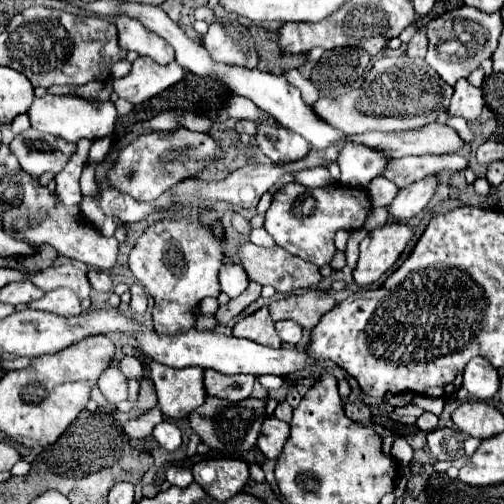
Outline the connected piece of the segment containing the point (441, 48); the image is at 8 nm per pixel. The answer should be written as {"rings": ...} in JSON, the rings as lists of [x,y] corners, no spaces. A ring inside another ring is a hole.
{"rings":[[[459,7],[453,11],[447,11],[427,25],[429,35],[429,51],[425,61],[439,73],[439,77],[449,83],[451,87],[461,79],[469,77],[471,71],[475,71],[485,59],[493,55],[497,49],[497,39],[503,31],[501,13],[483,15],[483,11],[475,11],[475,7]]]}

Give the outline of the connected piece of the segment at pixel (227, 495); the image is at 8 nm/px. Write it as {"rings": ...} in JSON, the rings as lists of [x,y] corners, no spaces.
{"rings":[[[205,459],[193,469],[195,483],[217,501],[227,501],[241,493],[249,479],[249,465],[239,459]]]}

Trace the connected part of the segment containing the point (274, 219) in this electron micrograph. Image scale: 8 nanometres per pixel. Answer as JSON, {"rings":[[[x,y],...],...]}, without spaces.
{"rings":[[[287,183],[273,195],[273,203],[265,213],[265,229],[273,237],[273,241],[291,255],[297,255],[303,261],[323,267],[329,265],[333,255],[337,253],[333,245],[335,233],[339,229],[361,229],[369,209],[371,201],[367,199],[367,191],[361,187],[345,187],[339,183],[331,183],[325,187],[309,189],[299,183]]]}

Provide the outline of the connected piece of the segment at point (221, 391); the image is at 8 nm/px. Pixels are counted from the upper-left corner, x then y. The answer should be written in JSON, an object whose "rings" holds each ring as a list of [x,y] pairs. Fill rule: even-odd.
{"rings":[[[207,369],[203,375],[203,385],[207,395],[227,401],[243,401],[251,397],[253,383],[255,383],[253,375],[223,375],[211,369]]]}

